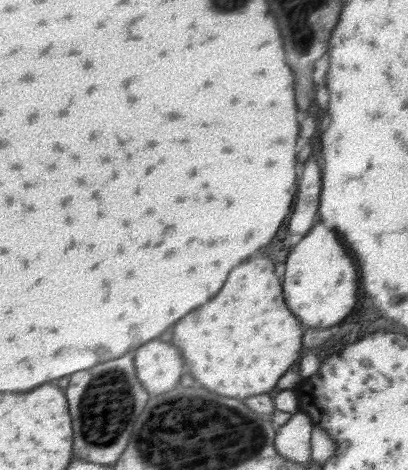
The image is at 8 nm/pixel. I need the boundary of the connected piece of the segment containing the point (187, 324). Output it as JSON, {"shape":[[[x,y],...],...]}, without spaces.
{"shape":[[[248,258],[234,268],[222,290],[204,306],[174,324],[169,341],[181,353],[186,370],[206,388],[230,396],[248,398],[266,394],[280,376],[300,358],[302,328],[284,304],[280,280],[268,258]]]}

